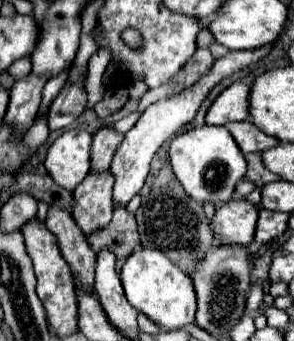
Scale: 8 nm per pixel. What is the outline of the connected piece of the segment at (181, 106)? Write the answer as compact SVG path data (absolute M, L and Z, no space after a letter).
M261 47L261 49L253 49L253 51L231 51L231 53L227 53L225 57L217 59L215 65L213 65L213 69L211 69L193 89L187 89L187 91L183 91L181 95L169 97L169 99L165 99L165 101L153 103L153 105L149 105L149 107L141 113L141 117L139 117L139 121L133 125L133 129L125 133L123 143L115 149L115 155L113 155L113 161L111 161L111 169L109 169L109 171L111 171L111 175L115 175L115 187L113 187L115 207L125 207L125 205L133 199L133 195L139 193L139 189L143 187L145 177L147 177L147 173L149 173L149 163L151 163L155 151L157 151L173 133L177 133L183 125L187 125L187 123L195 117L195 113L197 113L199 105L203 103L205 95L209 93L209 89L211 89L213 85L217 85L221 79L225 79L227 75L231 75L231 73L235 73L235 71L239 71L239 69L243 69L243 67L259 61L263 55L269 53L269 49L271 49L271 47Z

